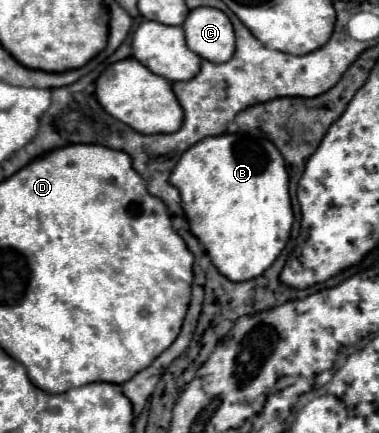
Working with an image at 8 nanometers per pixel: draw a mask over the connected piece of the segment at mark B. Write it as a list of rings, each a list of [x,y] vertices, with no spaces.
[[[225,133],[201,139],[199,143],[195,143],[195,147],[189,147],[181,155],[169,183],[179,189],[181,205],[191,233],[203,243],[207,255],[211,257],[211,263],[229,281],[249,281],[263,275],[263,271],[273,265],[277,255],[287,245],[293,225],[289,177],[279,149],[269,139],[251,137],[245,133]]]

